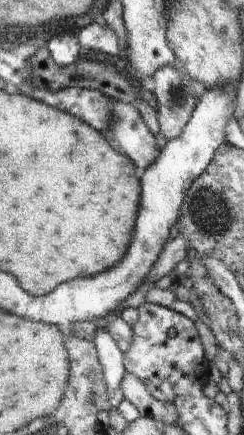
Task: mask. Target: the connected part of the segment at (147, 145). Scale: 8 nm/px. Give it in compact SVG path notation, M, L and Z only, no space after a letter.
M115 101L115 119L112 120L112 138L138 168L146 170L156 162L161 147L160 137L155 137L142 120L135 105Z

